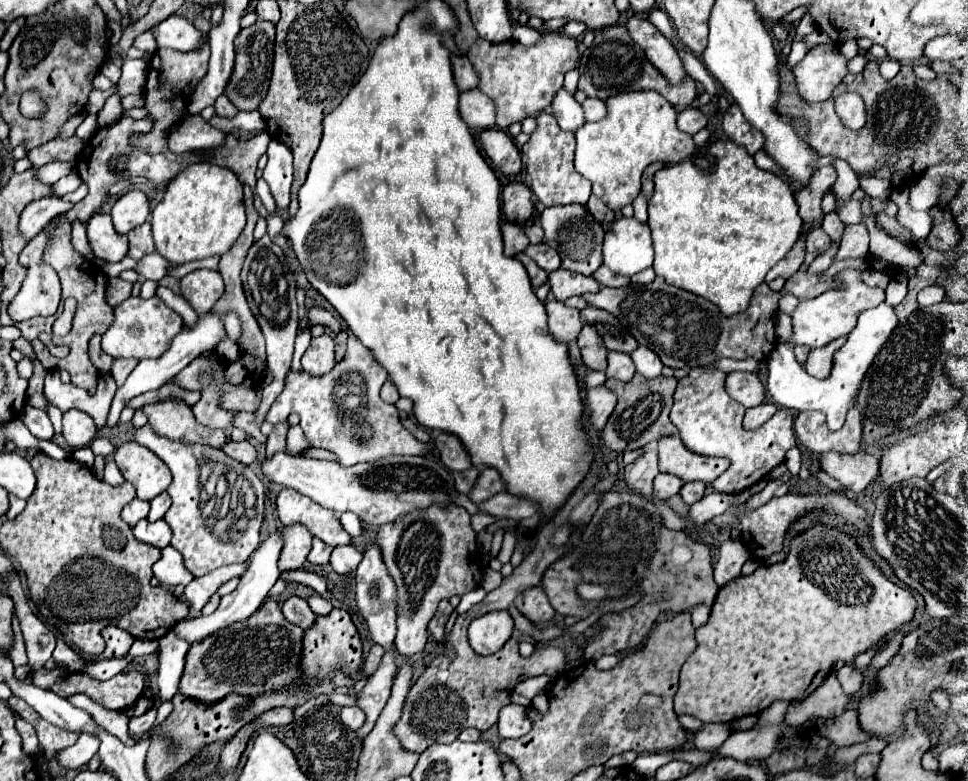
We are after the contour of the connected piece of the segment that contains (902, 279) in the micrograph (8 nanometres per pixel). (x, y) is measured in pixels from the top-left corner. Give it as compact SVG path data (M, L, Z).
M905 275L897 276L891 279L888 287L885 290L886 300L885 302L894 307L900 304L907 295L908 292L908 279Z

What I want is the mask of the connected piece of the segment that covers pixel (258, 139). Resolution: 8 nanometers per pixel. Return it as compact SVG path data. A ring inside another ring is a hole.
M265 130L247 142L241 142L233 134L227 134L227 144L215 150L211 160L219 166L231 168L235 174L239 174L239 180L249 184L251 190L255 192L257 160L267 150L269 142L271 142L271 136Z

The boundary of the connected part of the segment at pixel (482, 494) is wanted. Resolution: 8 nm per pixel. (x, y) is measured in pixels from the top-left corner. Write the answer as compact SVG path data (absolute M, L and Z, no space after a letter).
M485 468L485 470L481 472L481 476L479 476L475 488L471 490L469 498L471 498L475 504L481 504L483 500L487 500L487 498L491 498L491 496L495 496L495 494L499 494L499 492L503 492L503 490L507 490L507 486L503 486L503 480L501 480L499 472L493 470L493 468Z

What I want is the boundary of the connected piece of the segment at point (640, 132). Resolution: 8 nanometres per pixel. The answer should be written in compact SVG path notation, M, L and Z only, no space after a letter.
M629 92L607 100L607 116L575 132L575 168L593 184L593 194L619 212L641 192L641 174L651 162L683 162L701 148L675 126L675 108L659 92Z

